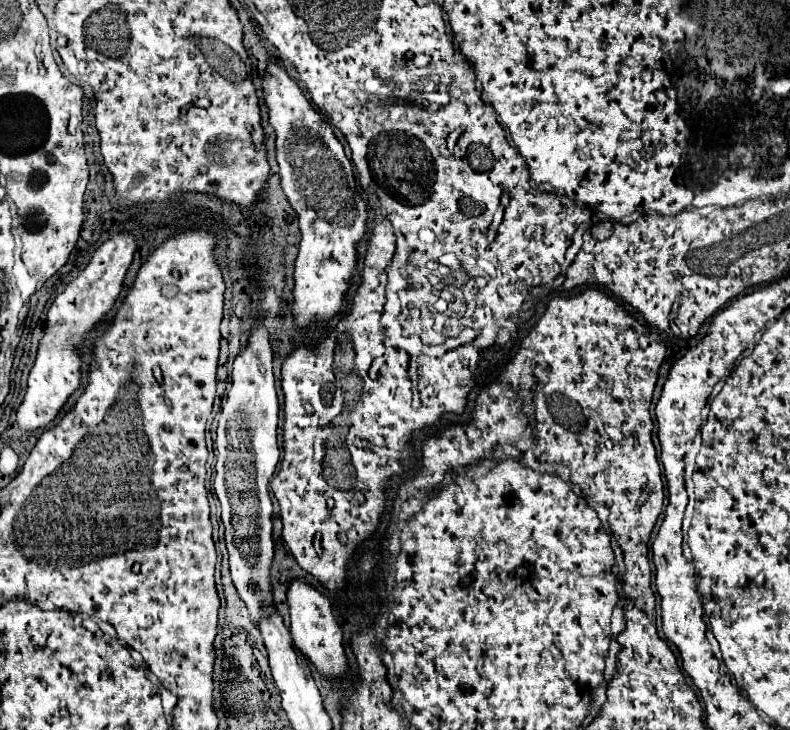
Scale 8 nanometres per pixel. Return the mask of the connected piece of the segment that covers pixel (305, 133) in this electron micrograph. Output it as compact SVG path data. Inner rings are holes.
M267 64L263 74L263 100L269 110L269 124L275 130L275 150L277 150L277 164L279 164L279 178L283 192L297 212L299 230L301 230L301 244L299 256L295 262L295 324L297 328L307 328L311 324L323 324L331 316L335 316L343 306L343 296L349 288L351 272L357 264L355 244L365 236L365 220L367 220L367 206L357 194L357 182L353 176L353 164L347 160L343 144L335 138L329 124L313 110L311 102L301 92L299 84L289 76L289 72L279 64Z

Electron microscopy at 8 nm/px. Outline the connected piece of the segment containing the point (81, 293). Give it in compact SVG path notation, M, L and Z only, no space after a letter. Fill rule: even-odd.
M115 232L107 242L103 242L91 256L87 268L67 284L67 288L53 300L47 312L47 334L39 346L37 360L29 372L27 394L17 410L17 424L31 432L45 428L57 412L63 408L67 398L79 388L79 344L87 330L91 330L115 304L121 292L125 272L137 250L137 240L131 232Z

